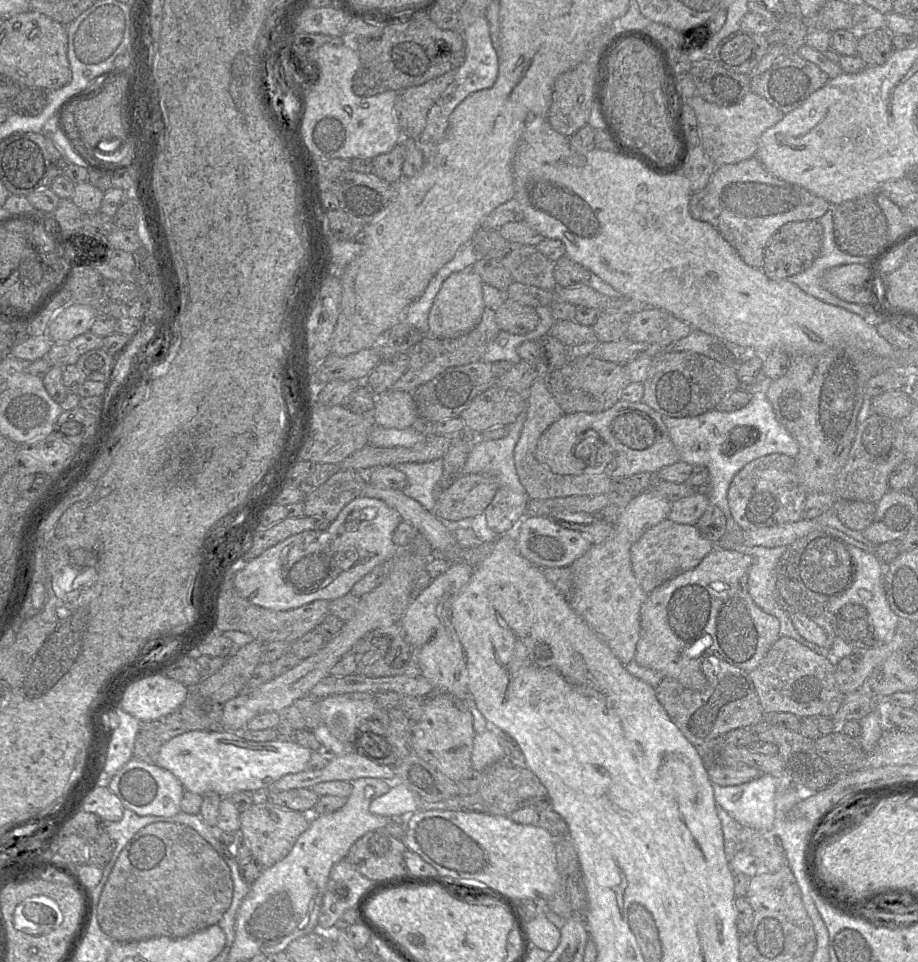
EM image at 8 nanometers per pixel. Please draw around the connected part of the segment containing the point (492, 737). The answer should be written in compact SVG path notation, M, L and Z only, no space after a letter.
M490 726L485 732L475 735L471 755L474 771L483 771L503 758L504 749L499 742L498 731Z

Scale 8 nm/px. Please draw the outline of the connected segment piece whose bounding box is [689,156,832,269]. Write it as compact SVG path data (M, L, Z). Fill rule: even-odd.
M753 156L738 163L717 165L708 184L691 194L689 210L693 218L717 229L747 265L762 269L765 247L782 225L819 220L831 206L805 188L773 175Z

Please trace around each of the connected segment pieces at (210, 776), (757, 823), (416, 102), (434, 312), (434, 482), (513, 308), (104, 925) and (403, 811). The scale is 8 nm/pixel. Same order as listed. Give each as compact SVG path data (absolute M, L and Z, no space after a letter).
M197 730L178 735L166 742L156 755L154 763L174 774L187 791L202 796L217 793L221 797L228 797L236 792L265 790L285 775L306 770L311 754L312 751L295 742L252 742L239 737L234 731Z
M763 774L735 786L712 783L712 788L717 805L742 827L771 834L775 818L775 795L778 791L777 777Z
M452 69L424 84L398 91L395 115L403 137L417 139L421 135L430 108L454 80L457 71L458 69Z
M472 269L452 273L443 282L430 309L430 335L440 339L457 338L473 330L481 321L486 308L483 284L479 274Z
M441 459L423 463L404 463L394 466L407 477L407 486L401 490L433 512L438 499L438 484L443 475Z
M509 298L495 310L495 316L499 328L512 334L526 334L534 330L539 322L534 307Z
M157 822L138 831L121 851L101 893L97 919L102 931L116 943L154 937L180 939L217 925L232 898L231 871L211 844L187 825Z
M393 783L390 790L374 799L369 810L382 816L409 816L418 810L418 797L402 783Z

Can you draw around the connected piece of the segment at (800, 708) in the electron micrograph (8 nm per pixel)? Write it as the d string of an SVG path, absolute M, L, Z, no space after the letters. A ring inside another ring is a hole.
M779 637L760 661L759 665L749 672L749 676L754 684L765 715L775 712L788 712L799 718L814 715L832 718L839 710L845 697L836 682L835 671L836 667L828 657L815 653L790 637Z

